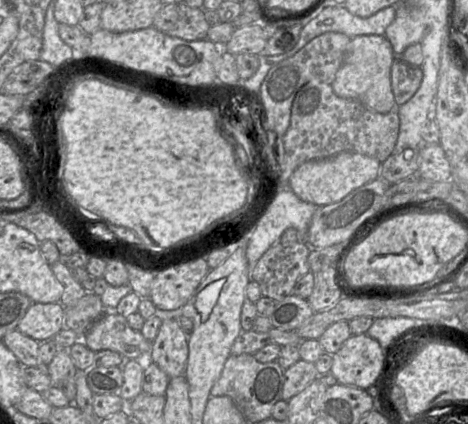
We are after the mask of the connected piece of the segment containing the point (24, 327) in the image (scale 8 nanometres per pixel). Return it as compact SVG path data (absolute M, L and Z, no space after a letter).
M32 303L17 329L38 341L51 340L65 327L65 307L60 303Z

